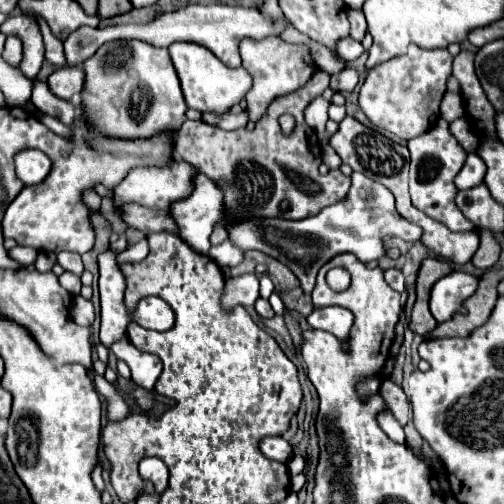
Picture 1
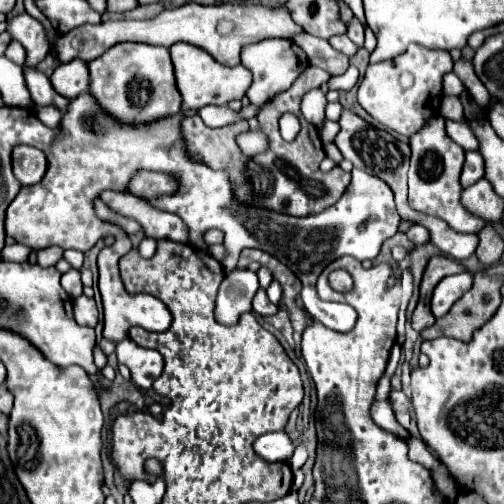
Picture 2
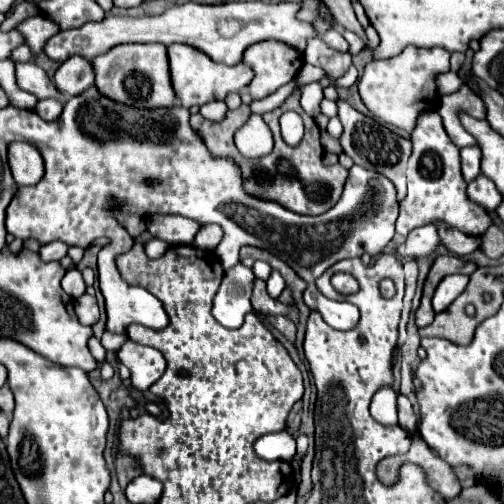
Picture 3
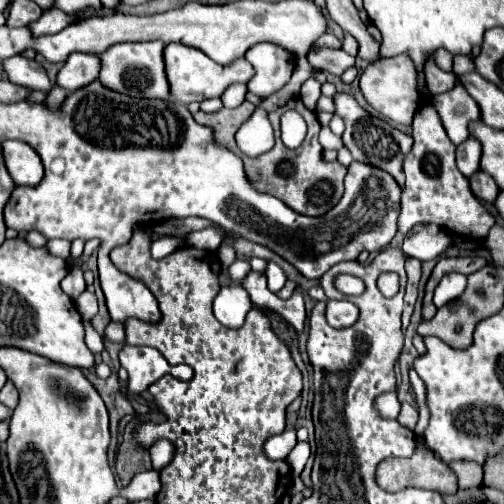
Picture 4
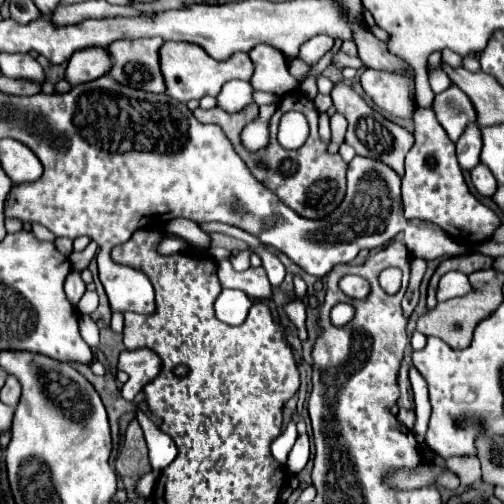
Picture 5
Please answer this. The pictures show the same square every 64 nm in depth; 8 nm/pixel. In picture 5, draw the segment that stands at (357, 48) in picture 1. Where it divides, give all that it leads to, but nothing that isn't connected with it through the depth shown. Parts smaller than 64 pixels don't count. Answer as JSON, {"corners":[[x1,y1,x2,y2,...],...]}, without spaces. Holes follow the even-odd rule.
{"corners":[[314,36,312,40,306,40,302,46,300,46,300,52,298,52,298,58,302,62,306,62,308,66,314,66,330,48,334,46,334,40,330,36]]}

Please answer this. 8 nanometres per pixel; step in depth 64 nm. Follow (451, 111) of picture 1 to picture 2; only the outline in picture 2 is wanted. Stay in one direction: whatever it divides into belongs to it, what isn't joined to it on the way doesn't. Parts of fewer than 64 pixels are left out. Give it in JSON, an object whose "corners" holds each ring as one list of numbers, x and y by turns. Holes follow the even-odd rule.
{"corners":[[444,96,442,98,439,114,454,121,465,119,464,107,458,96]]}

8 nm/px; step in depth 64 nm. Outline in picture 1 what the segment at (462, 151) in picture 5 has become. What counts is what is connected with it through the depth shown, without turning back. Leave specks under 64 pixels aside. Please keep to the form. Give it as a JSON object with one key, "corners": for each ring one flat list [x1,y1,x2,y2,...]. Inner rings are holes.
{"corners":[[470,152,466,158,466,164,462,166,462,170,456,176,456,188,458,190,474,188,484,182,484,174,486,174,484,160,476,152]]}

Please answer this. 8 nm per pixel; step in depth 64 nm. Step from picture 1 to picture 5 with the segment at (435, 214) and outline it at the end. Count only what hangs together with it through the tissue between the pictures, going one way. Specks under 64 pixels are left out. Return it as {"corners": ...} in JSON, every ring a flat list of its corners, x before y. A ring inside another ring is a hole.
{"corners":[[416,108,414,138,416,142,406,154,406,172,402,178,402,204,406,218,430,220,464,246,482,244,492,238,494,230,502,222,494,210,484,206,468,190,456,160,454,142,448,140,448,134,444,132,444,128,440,128,432,108],[460,238,480,238,480,240,460,240]]}

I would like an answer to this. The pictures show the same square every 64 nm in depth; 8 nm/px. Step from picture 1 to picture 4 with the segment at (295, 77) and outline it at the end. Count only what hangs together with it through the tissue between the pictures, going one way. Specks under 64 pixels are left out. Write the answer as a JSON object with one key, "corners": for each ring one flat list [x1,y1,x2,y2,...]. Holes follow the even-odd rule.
{"corners":[[268,42,252,46,246,52,246,60,256,70,256,74,248,82,248,90,262,98,268,98,284,84,288,84,294,68,294,56,290,56,290,52,286,52,284,48]]}

